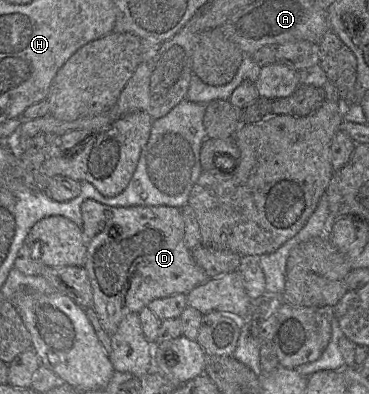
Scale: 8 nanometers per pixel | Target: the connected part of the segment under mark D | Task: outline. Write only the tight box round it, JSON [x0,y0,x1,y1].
[81,199,209,336]

